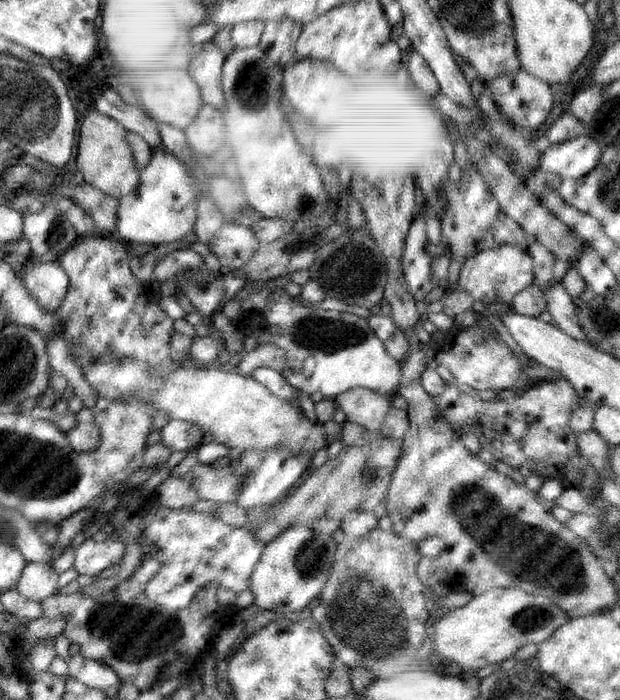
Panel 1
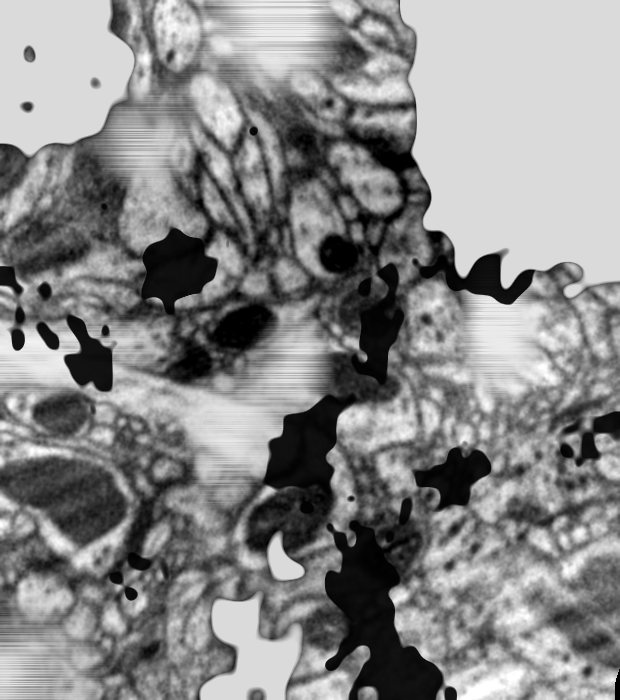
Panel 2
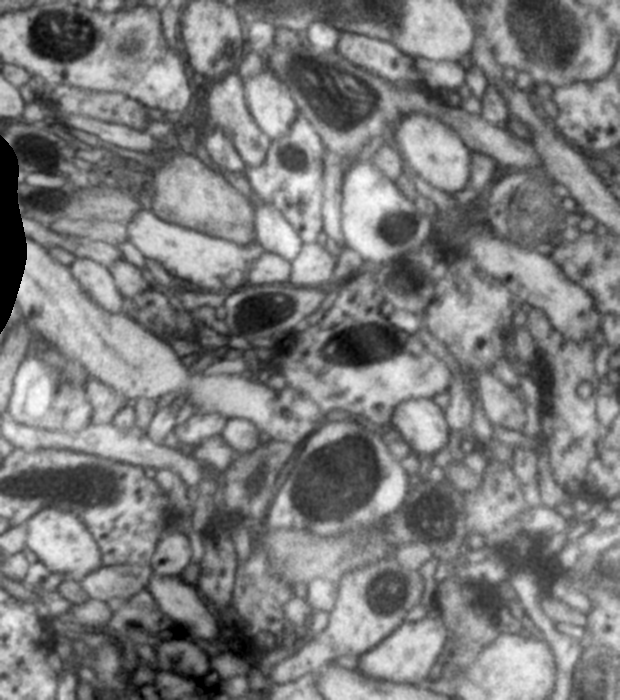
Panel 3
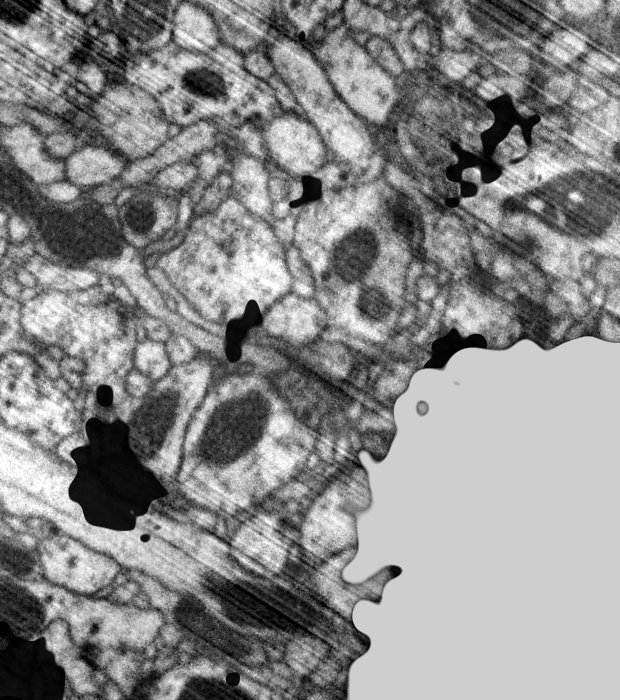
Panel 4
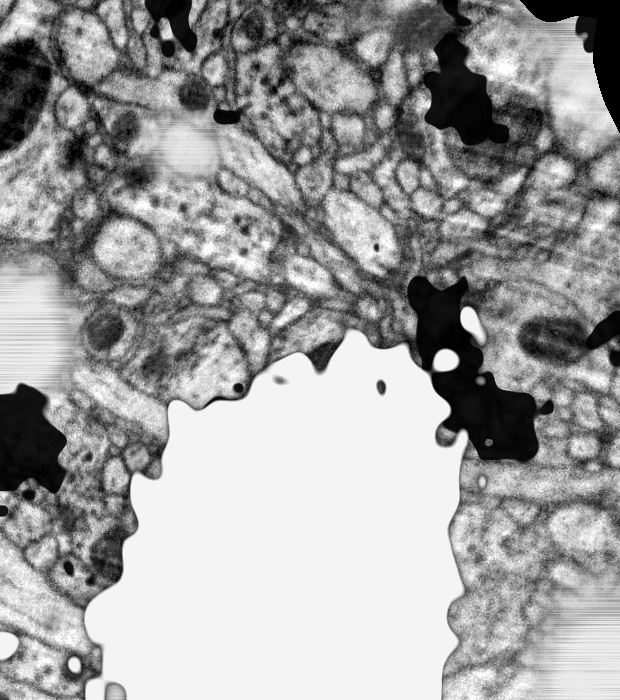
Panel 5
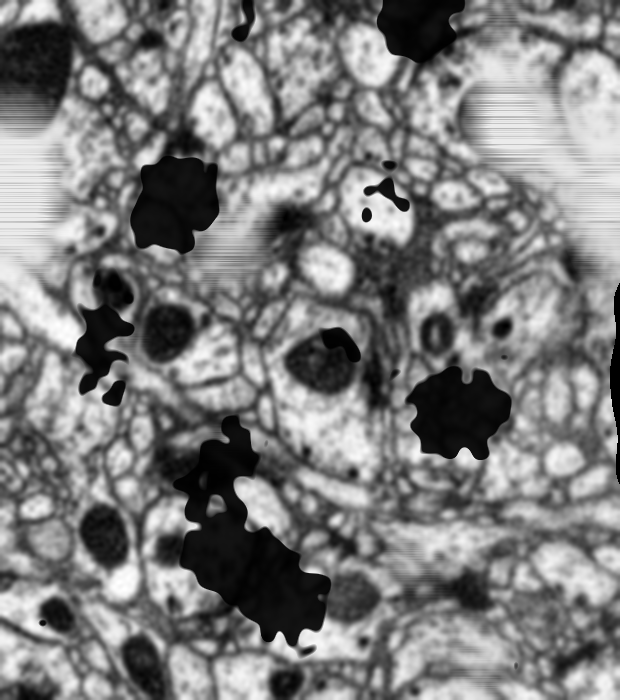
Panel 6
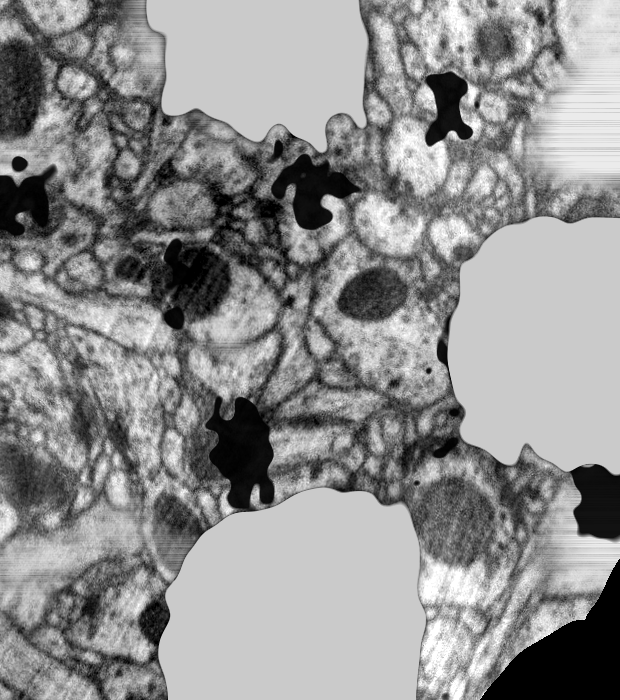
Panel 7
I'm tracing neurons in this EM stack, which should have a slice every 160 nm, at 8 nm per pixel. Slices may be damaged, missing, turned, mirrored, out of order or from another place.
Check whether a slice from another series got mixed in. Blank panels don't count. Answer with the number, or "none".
none

